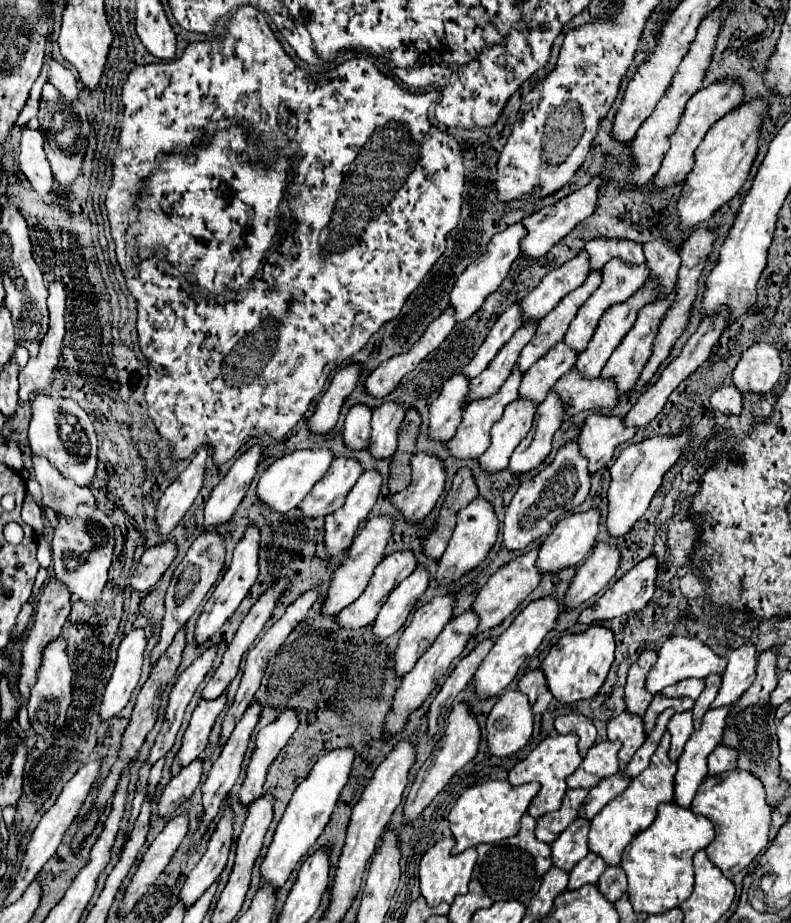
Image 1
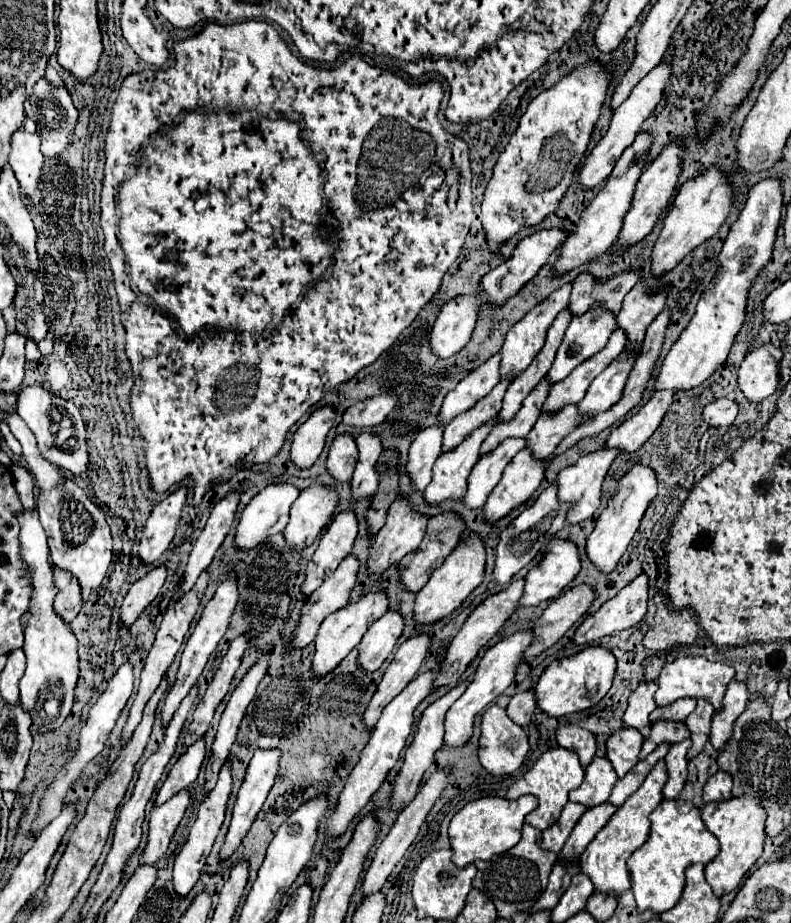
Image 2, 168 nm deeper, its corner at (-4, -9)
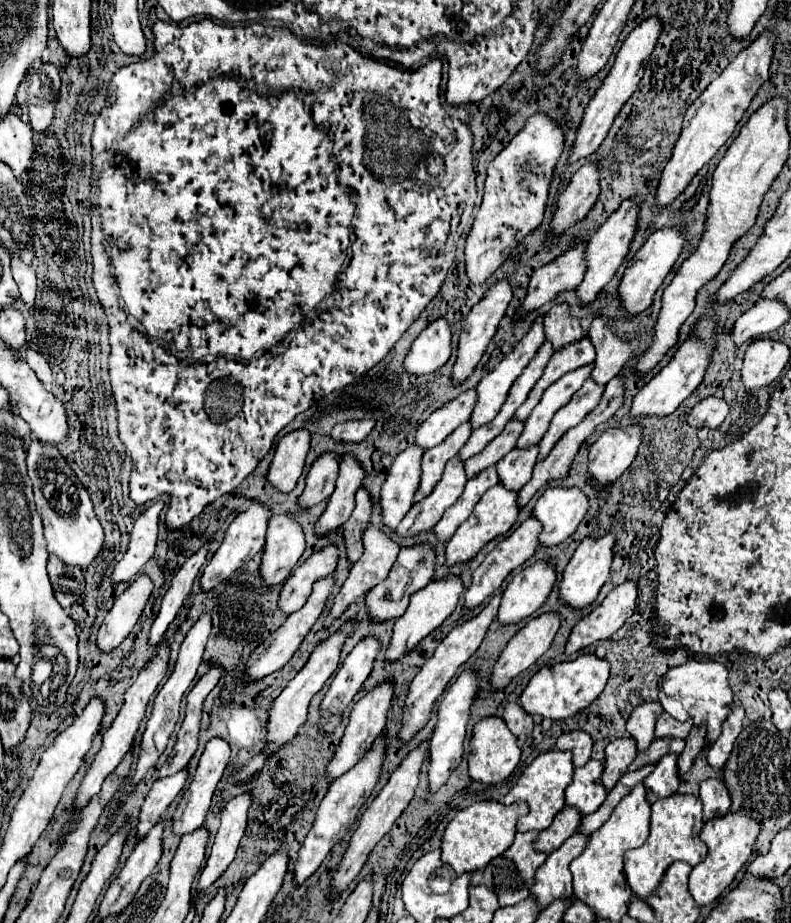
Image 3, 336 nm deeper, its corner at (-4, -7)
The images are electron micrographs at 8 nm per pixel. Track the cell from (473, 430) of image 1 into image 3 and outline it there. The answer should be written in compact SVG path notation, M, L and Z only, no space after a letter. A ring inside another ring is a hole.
M458 457L450 459L440 483L434 487L434 491L424 501L412 505L412 509L406 513L406 517L396 527L396 535L414 537L418 533L432 529L442 519L444 511L456 503L456 499L464 491L466 481L468 479L464 473L464 463L460 463Z

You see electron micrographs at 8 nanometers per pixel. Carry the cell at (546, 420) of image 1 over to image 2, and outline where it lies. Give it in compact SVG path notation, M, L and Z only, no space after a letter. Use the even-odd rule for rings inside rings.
M522 449L504 469L500 483L490 493L484 505L484 517L498 521L516 505L528 501L544 479L544 461L532 461L532 453Z

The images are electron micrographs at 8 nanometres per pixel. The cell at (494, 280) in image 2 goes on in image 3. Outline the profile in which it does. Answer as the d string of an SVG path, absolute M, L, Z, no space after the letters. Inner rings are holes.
M502 279L502 281L498 281L498 283L486 293L486 297L484 297L478 305L472 307L472 311L468 313L468 317L462 321L462 333L460 333L460 341L458 341L458 355L456 355L456 363L454 363L452 375L450 375L454 385L464 383L464 381L474 373L474 369L476 369L476 365L478 365L482 353L486 351L490 339L492 339L494 333L496 333L496 327L498 327L500 319L502 319L504 313L506 313L506 307L508 307L510 299L512 299L512 295L510 295L510 285L508 285L506 279Z

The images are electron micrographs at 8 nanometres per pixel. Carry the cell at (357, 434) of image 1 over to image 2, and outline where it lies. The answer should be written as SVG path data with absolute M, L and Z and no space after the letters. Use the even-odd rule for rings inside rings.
M342 433L330 447L328 471L338 481L350 481L352 469L356 469L356 439L350 433Z

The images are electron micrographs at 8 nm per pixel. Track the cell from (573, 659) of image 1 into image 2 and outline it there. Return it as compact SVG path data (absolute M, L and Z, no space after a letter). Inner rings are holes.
M600 645L586 647L576 655L552 661L540 675L538 685L534 689L538 707L550 717L562 717L576 711L584 711L590 705L596 705L610 691L614 671L616 671L616 657L612 655L610 649L604 649Z

